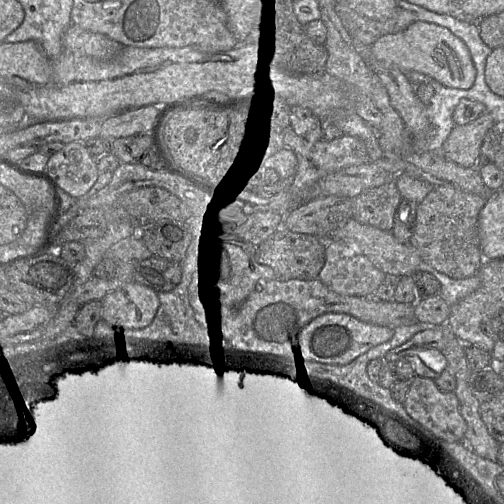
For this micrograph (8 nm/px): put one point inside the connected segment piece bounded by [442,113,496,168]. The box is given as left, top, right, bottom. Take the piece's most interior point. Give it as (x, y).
(462, 146)

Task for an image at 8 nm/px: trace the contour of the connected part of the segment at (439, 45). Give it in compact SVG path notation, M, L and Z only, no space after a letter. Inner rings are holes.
M415 21L402 31L381 36L370 47L369 55L378 65L391 65L406 73L417 71L450 88L470 89L476 77L466 44L448 28L430 22Z

